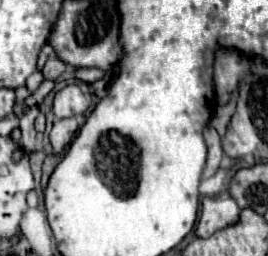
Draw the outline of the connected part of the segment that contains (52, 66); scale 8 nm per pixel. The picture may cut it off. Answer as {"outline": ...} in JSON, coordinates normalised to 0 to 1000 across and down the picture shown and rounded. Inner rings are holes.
{"outline":[[[187,215],[179,238],[172,238],[172,254],[164,254],[164,270],[157,270],[157,293],[164,293],[164,309],[209,316],[239,285],[239,270],[246,270],[246,254],[224,246],[201,215]]]}

